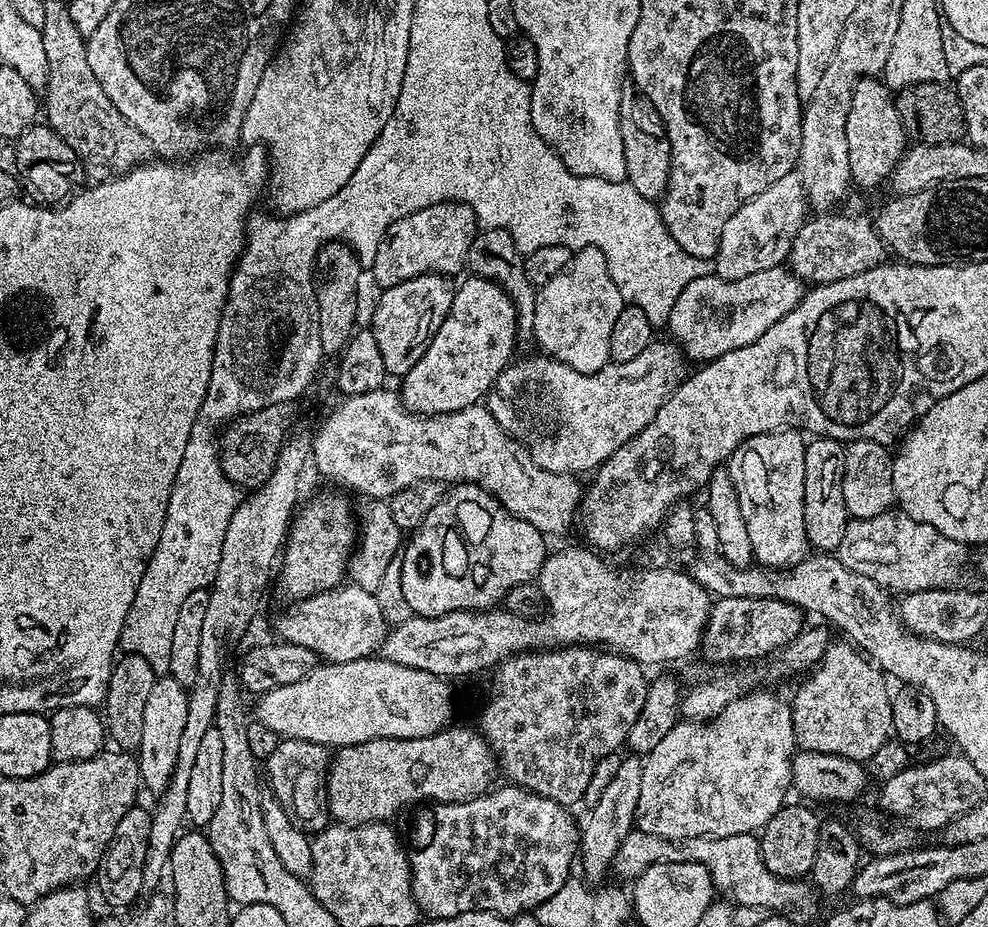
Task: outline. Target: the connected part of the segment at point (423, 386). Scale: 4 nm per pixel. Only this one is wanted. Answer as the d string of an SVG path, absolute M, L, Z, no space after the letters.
M469 275L467 279L455 285L450 310L428 343L426 354L399 381L401 403L417 416L441 416L480 404L498 374L513 363L518 325L510 298L486 278Z

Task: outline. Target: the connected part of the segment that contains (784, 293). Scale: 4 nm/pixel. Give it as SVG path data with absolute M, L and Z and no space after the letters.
M784 266L758 270L758 274L746 274L746 278L737 280L723 280L715 274L694 278L694 282L678 294L678 302L674 302L674 310L670 310L666 331L687 359L689 356L695 362L717 360L730 350L758 342L774 322L786 318L786 314L798 306L805 291L805 281Z

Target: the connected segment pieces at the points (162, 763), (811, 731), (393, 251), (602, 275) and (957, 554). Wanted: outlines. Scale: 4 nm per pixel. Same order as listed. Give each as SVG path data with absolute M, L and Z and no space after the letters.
M171 675L159 677L145 705L145 716L142 725L142 742L136 751L139 762L140 779L143 785L168 783L176 768L179 754L183 747L180 745L181 735L186 725L188 713L188 693L185 685L177 682Z
M843 643L830 645L825 650L824 657L815 661L814 667L807 673L809 676L801 682L800 689L790 696L796 747L806 752L838 754L842 758L868 762L874 754L878 754L878 746L882 746L893 735L893 693L890 690L888 692L889 681L885 673L855 644Z
M435 204L422 210L414 210L414 214L406 214L406 218L398 218L386 230L382 242L378 242L378 254L374 254L374 262L370 272L376 279L377 289L383 290L390 286L398 286L410 278L418 278L426 274L435 276L455 277L455 272L464 272L468 262L470 242L474 242L478 231L478 221L471 208L464 204Z
M581 248L573 251L572 260L550 282L546 282L536 293L534 318L532 319L531 339L543 355L562 362L582 374L590 374L602 370L610 362L610 334L614 330L614 321L626 307L626 301L614 286L614 278L610 278L610 270L606 266L606 254L597 248Z
M889 510L874 518L849 519L838 549L840 561L854 574L874 578L878 586L892 594L957 587L968 568L968 552L969 545L954 542L954 538L938 534L934 526L920 524L899 510Z

